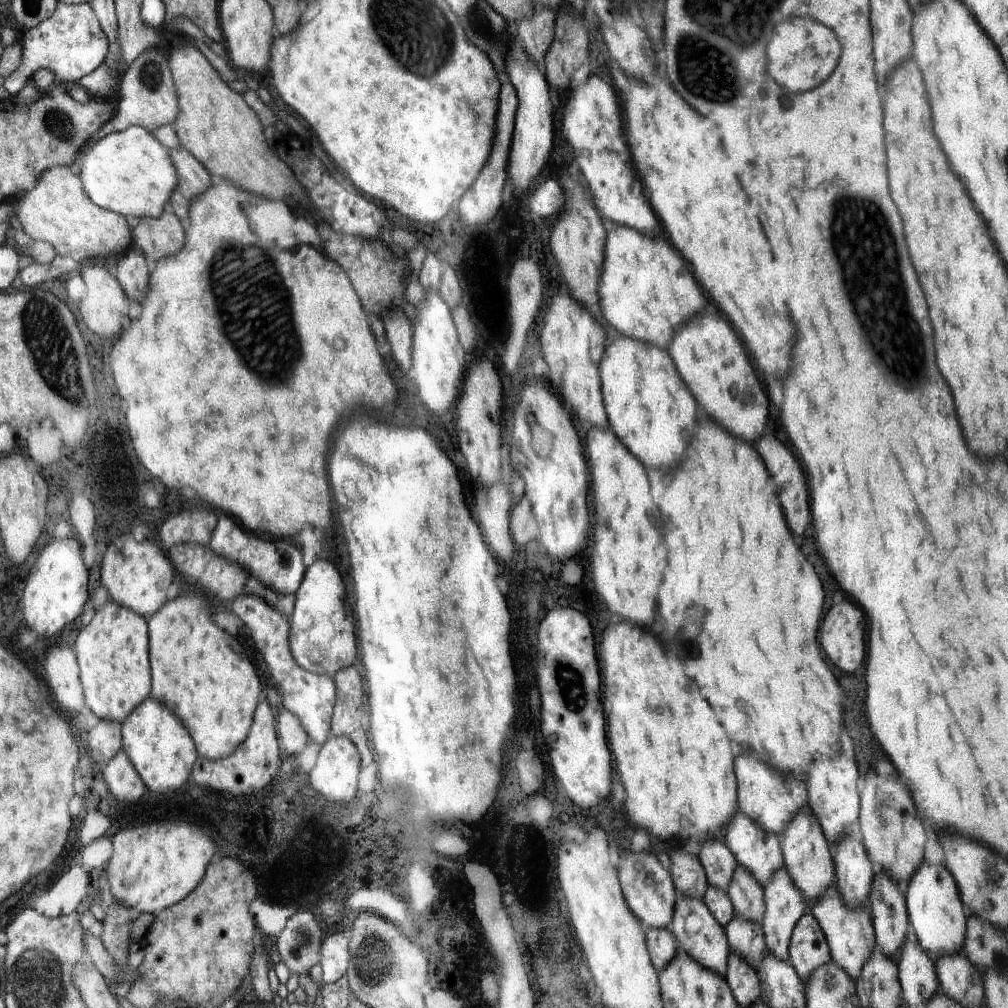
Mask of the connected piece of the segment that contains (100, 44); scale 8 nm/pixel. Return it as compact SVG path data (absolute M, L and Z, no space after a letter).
M59 1L52 16L38 26L26 30L22 46L20 68L3 79L3 88L12 98L22 92L25 84L32 80L32 76L41 68L50 69L55 74L56 82L69 87L76 84L82 76L96 70L104 64L104 59L108 58L108 37L90 3L67 5Z

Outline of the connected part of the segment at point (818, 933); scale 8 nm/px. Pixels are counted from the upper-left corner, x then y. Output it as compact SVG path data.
M806 910L791 936L789 962L803 982L806 982L818 967L832 960L828 943L818 921L810 910Z

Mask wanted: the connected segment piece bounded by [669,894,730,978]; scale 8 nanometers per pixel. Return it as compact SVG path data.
M677 895L674 916L669 927L677 939L678 945L691 959L703 967L725 978L729 957L729 942L723 926L716 922L708 907L700 899Z

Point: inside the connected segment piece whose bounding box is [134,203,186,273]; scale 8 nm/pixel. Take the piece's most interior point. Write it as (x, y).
(158, 238)

